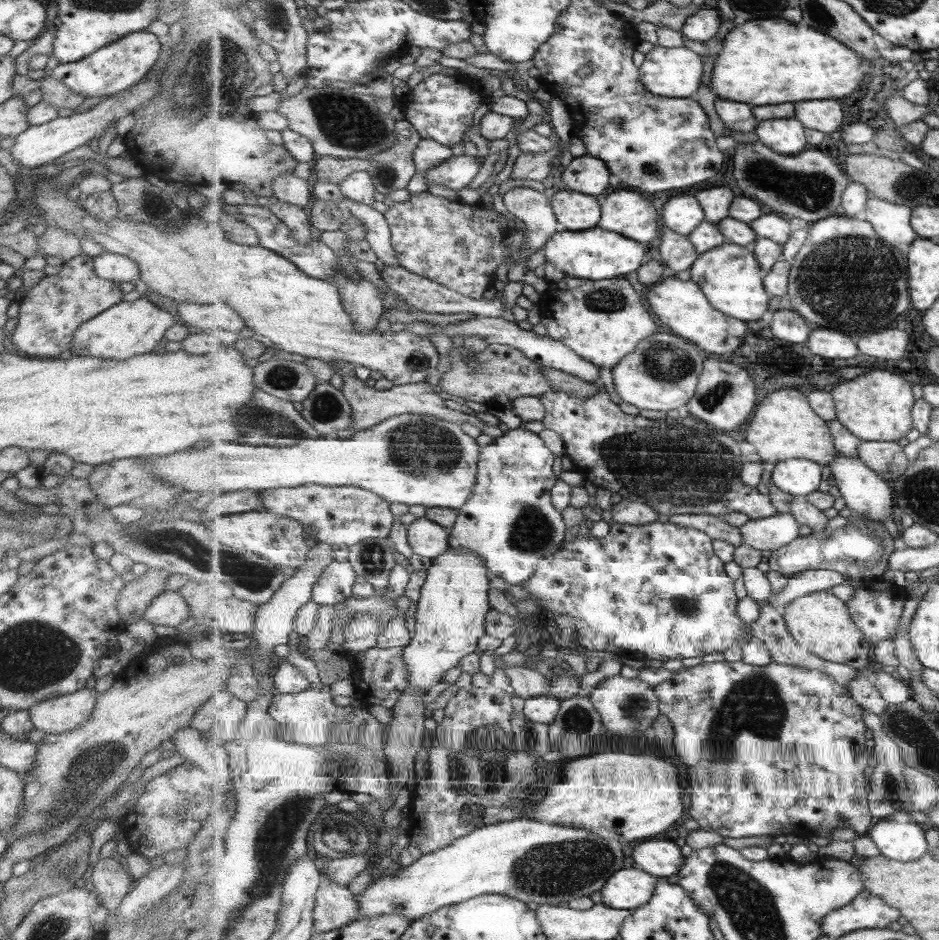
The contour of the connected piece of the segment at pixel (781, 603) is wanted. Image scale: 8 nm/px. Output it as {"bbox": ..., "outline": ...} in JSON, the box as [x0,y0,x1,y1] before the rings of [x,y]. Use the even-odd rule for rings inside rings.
{"bbox":[767,569,848,611],"outline":[[[817,569],[798,571],[789,577],[788,583],[767,600],[767,604],[783,611],[796,598],[819,592],[829,591],[833,586],[843,584],[848,579],[834,570]]]}

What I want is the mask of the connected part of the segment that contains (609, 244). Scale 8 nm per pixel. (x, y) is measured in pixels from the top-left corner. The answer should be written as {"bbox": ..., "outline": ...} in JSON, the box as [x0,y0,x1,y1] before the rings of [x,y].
{"bbox":[543,227,648,280],"outline":[[[600,227],[580,232],[561,230],[553,235],[543,249],[545,260],[551,262],[557,270],[565,275],[580,279],[603,280],[605,278],[625,277],[637,272],[647,261],[648,252],[645,245],[629,240],[623,234],[603,230]]]}

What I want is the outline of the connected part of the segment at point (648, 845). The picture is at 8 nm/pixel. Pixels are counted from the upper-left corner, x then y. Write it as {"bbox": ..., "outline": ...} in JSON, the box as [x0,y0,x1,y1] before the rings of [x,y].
{"bbox":[633,840,686,879],"outline":[[[649,840],[633,852],[633,862],[659,879],[677,875],[686,858],[681,853],[681,842],[669,840]]]}

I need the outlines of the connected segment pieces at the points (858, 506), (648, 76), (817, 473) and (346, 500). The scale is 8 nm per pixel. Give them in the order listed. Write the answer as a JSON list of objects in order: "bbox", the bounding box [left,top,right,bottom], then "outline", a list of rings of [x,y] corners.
[{"bbox":[828,452,895,523],"outline":[[[837,452],[828,466],[831,477],[836,481],[836,486],[845,500],[845,505],[851,508],[852,513],[859,513],[883,523],[883,520],[893,512],[893,506],[895,506],[893,503],[894,489],[891,489],[891,486],[887,484],[888,480],[885,480],[875,470],[871,470],[863,460]]]},{"bbox":[639,44,704,98],"outline":[[[684,44],[668,48],[657,45],[646,54],[645,61],[639,69],[643,84],[646,84],[647,88],[657,96],[694,98],[704,78],[704,58]]]},{"bbox":[772,459,823,497],"outline":[[[789,459],[778,462],[772,472],[772,481],[793,496],[808,497],[819,490],[823,465],[813,460]]]},{"bbox":[260,483,397,548],"outline":[[[311,483],[263,491],[260,499],[264,510],[298,520],[307,530],[314,528],[317,541],[339,547],[349,548],[366,538],[387,538],[397,518],[391,512],[390,502],[370,490],[355,486],[333,487]]]}]

